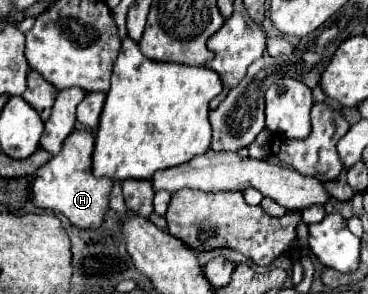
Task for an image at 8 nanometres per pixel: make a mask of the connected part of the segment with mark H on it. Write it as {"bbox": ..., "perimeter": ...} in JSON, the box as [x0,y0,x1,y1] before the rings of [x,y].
{"bbox":[33,130,113,228],"perimeter":[[[73,130],[63,144],[63,150],[37,170],[33,182],[33,204],[37,208],[53,210],[69,218],[75,228],[99,228],[109,210],[109,194],[113,188],[111,178],[95,178],[91,172],[91,152],[95,136],[89,130]]]}

